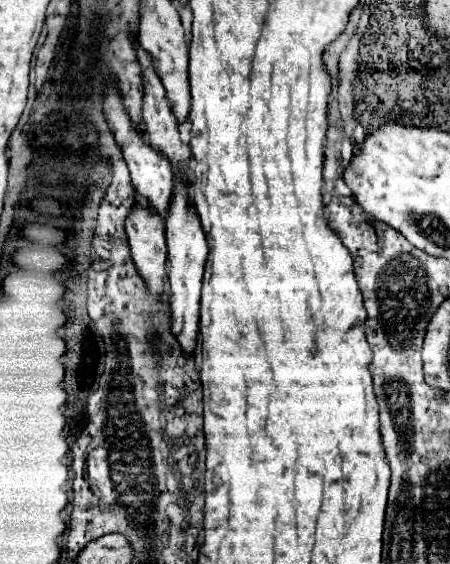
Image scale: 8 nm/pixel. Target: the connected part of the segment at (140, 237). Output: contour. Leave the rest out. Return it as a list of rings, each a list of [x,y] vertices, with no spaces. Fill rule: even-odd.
[[[136,204],[126,220],[126,234],[130,244],[132,262],[144,280],[148,292],[152,296],[164,294],[164,282],[166,282],[166,238],[164,238],[164,218],[158,214],[148,212],[148,208]]]

